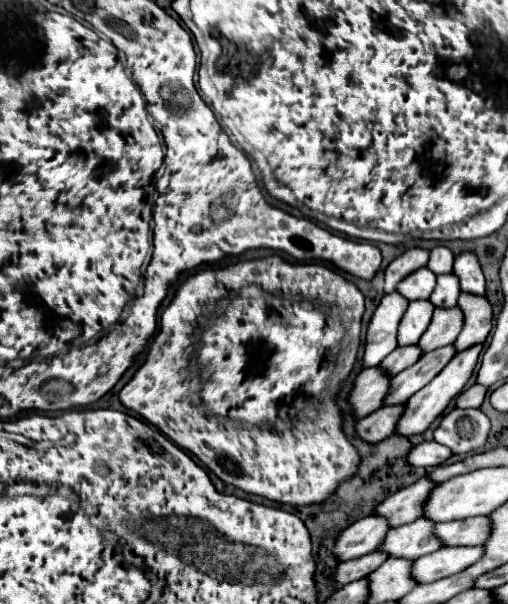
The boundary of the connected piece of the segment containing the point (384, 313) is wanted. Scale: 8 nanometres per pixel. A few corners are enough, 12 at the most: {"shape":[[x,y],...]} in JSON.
{"shape":[[396,292],[376,308],[362,366],[378,366],[396,346],[408,302]]}

